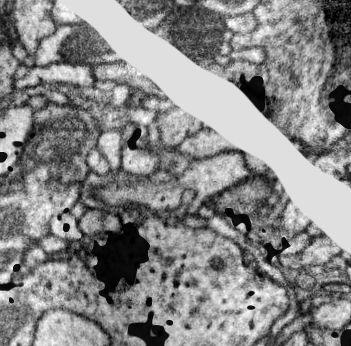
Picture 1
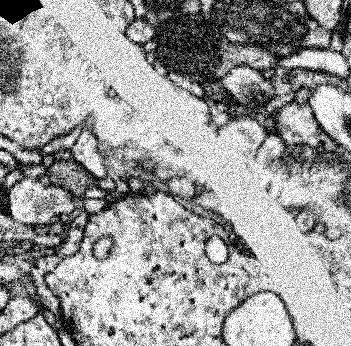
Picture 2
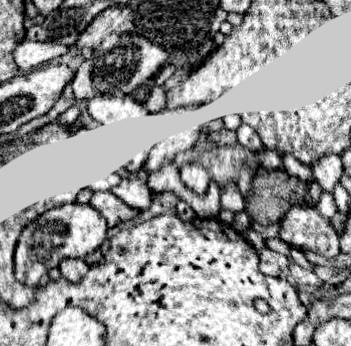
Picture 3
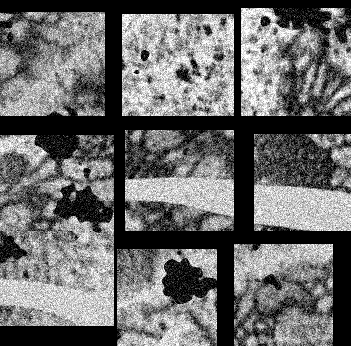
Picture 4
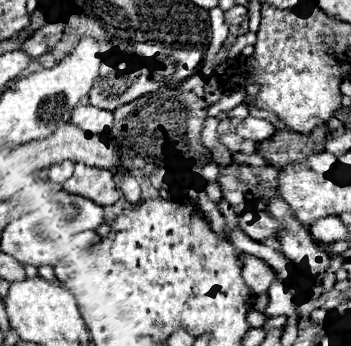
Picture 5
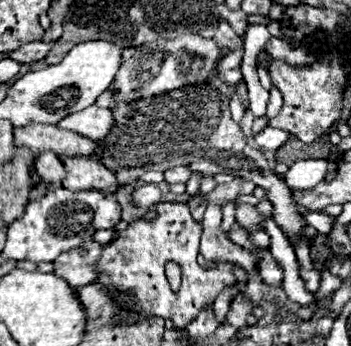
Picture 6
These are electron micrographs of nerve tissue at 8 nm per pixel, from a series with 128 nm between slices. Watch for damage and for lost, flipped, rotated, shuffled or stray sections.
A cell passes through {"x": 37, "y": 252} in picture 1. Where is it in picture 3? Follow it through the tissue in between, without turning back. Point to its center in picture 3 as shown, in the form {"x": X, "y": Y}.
{"x": 74, "y": 270}

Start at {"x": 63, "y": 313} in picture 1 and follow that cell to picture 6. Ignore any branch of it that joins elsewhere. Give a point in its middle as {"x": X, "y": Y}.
{"x": 32, "y": 303}

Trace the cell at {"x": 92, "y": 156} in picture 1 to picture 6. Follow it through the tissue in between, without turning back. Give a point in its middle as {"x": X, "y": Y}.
{"x": 50, "y": 167}

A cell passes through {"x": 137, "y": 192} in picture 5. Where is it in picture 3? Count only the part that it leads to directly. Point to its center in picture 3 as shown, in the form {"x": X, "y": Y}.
{"x": 131, "y": 192}

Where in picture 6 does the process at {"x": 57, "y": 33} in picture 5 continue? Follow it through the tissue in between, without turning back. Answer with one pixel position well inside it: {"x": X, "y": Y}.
{"x": 33, "y": 52}

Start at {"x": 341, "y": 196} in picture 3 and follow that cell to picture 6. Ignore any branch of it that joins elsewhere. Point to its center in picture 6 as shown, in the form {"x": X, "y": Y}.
{"x": 306, "y": 174}

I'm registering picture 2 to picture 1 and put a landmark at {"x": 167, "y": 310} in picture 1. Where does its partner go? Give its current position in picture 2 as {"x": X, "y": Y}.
{"x": 150, "y": 298}

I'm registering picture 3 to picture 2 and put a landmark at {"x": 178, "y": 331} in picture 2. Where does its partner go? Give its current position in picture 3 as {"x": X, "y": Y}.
{"x": 163, "y": 331}

